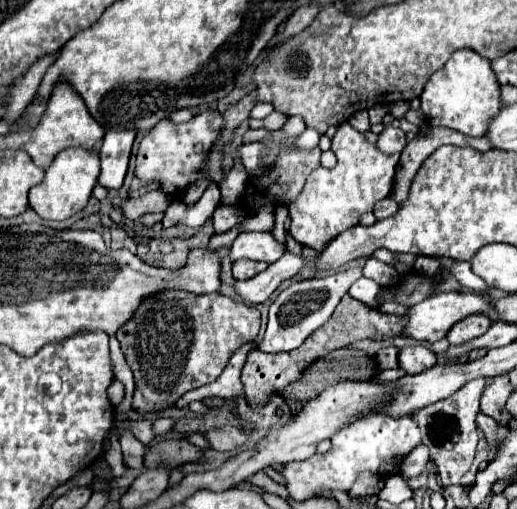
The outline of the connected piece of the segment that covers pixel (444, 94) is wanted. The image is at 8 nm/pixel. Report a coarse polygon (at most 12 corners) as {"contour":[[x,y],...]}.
{"contour":[[457,50],[421,94],[431,126],[483,136],[499,112],[489,60]]}

